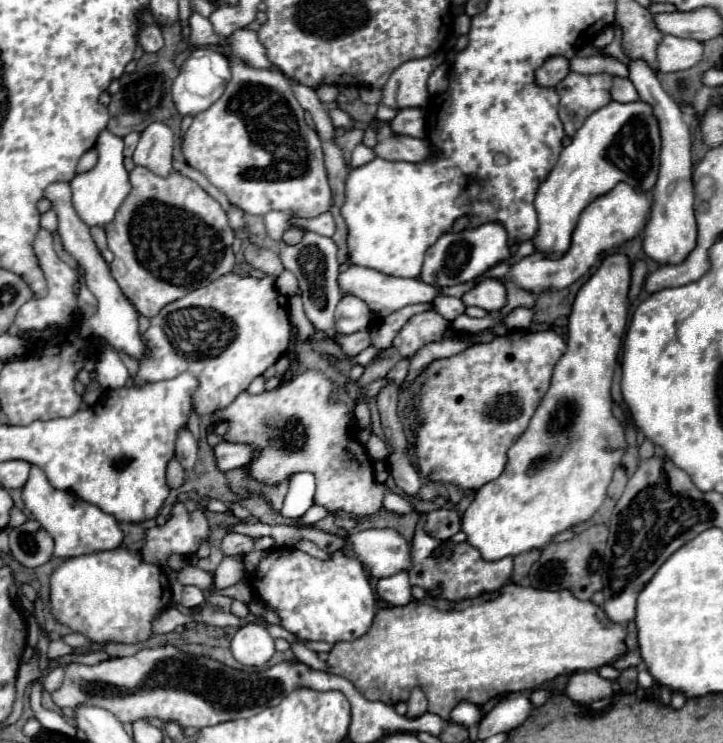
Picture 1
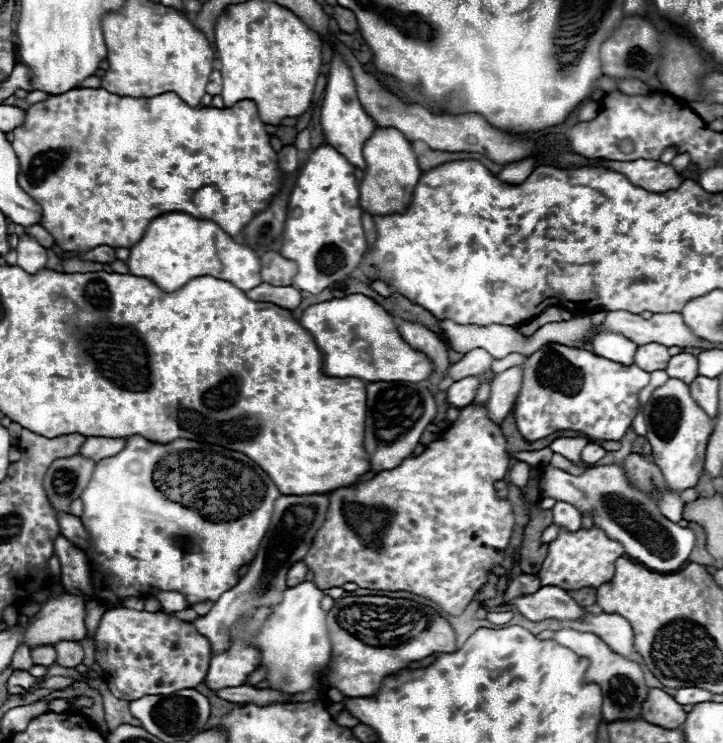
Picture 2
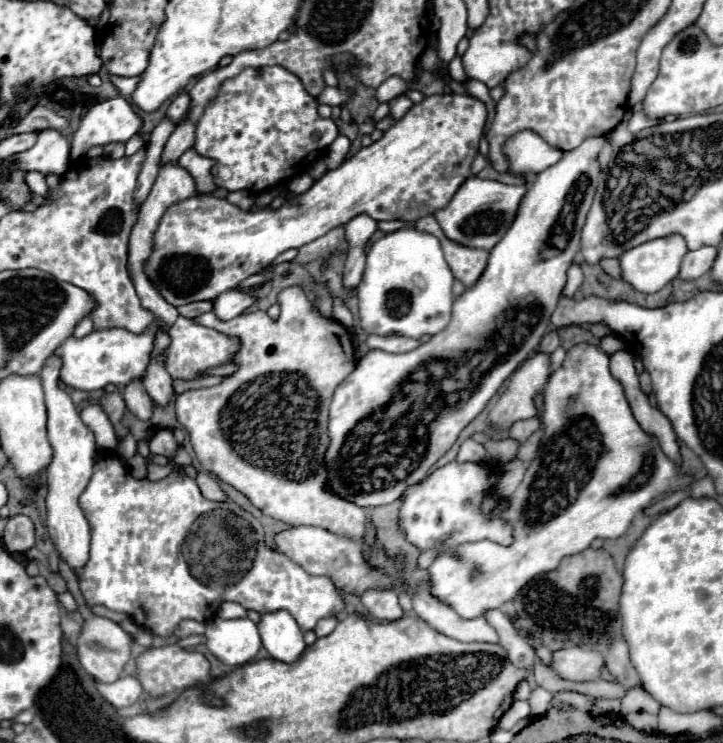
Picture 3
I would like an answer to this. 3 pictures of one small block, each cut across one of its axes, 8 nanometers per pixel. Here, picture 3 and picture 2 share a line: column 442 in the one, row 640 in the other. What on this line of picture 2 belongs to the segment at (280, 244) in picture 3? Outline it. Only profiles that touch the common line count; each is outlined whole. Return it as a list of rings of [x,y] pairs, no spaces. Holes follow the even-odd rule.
[[[114,608],[106,610],[100,618],[100,624],[94,634],[96,646],[96,662],[104,670],[104,680],[110,692],[122,700],[138,700],[146,694],[172,694],[182,688],[196,688],[204,682],[208,666],[210,666],[210,642],[198,634],[198,630],[190,622],[182,622],[178,618],[170,618],[164,612],[140,612],[130,608]]]

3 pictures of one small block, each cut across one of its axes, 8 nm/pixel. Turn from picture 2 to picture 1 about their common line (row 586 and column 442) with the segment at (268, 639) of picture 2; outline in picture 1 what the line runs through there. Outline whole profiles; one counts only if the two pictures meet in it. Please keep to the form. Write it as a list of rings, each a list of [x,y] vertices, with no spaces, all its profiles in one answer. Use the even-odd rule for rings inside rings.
[[[436,296],[430,304],[432,304],[434,310],[436,310],[442,318],[446,318],[448,322],[452,322],[456,316],[464,314],[464,308],[466,308],[466,306],[462,304],[462,300],[456,298],[456,296]]]

